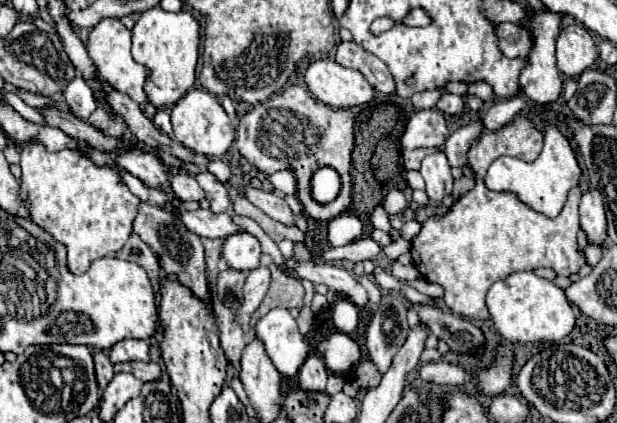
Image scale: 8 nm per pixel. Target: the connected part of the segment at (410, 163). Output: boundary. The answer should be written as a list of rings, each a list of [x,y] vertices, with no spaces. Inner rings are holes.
[[[417,148],[417,150],[405,150],[403,152],[403,166],[405,170],[417,170],[421,166],[421,160],[431,154],[435,150],[425,150],[425,148]]]

